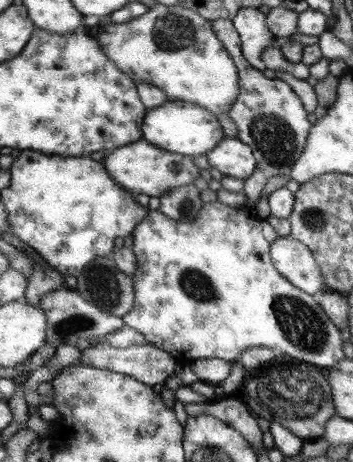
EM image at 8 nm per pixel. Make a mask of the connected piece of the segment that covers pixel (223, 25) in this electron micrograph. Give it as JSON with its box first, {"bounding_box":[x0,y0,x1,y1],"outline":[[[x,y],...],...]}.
{"bounding_box":[212,19,311,176],"outline":[[[216,19],[212,23],[217,37],[221,39],[238,67],[241,88],[238,101],[229,111],[231,121],[235,123],[235,127],[239,127],[236,136],[251,146],[258,169],[265,170],[272,176],[287,176],[303,153],[311,127],[301,99],[285,81],[268,79],[263,72],[246,62],[240,36],[231,20]]]}

